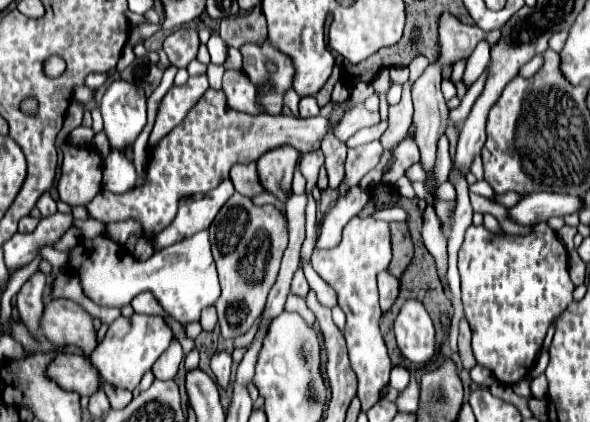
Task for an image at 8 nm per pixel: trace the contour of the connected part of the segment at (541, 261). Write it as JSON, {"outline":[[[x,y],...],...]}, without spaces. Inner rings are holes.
{"outline":[[[544,221],[532,225],[528,235],[490,233],[484,225],[470,225],[460,247],[458,269],[462,277],[462,305],[472,329],[472,351],[478,365],[488,367],[504,385],[514,385],[528,375],[552,321],[572,303],[574,283],[568,275],[568,253],[556,231]]]}

